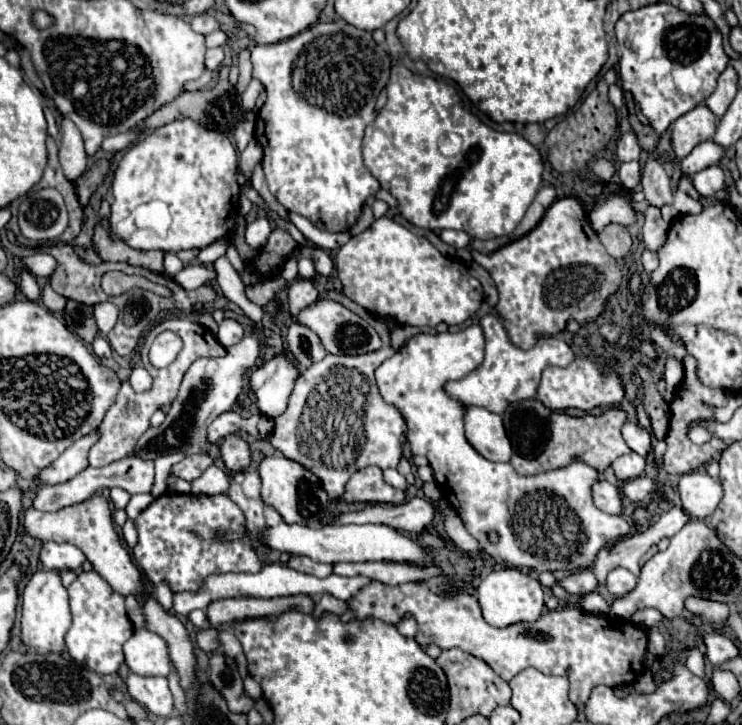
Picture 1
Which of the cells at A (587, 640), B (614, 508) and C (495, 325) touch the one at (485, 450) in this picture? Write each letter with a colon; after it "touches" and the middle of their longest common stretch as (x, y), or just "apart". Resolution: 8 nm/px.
A: apart
B: apart
C: touches (484, 408)

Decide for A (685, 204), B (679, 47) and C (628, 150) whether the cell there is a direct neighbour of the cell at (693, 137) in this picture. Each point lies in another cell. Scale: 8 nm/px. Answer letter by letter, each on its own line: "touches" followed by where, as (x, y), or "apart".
A: apart
B: touches (685, 112)
C: apart

